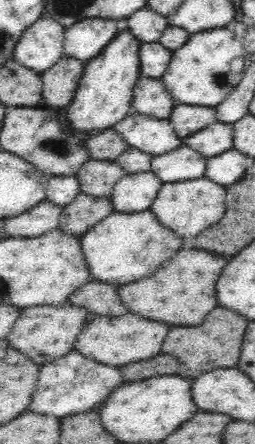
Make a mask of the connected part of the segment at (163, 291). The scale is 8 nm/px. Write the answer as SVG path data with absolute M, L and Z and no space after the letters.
M182 248L176 258L158 268L152 278L120 288L120 298L132 312L142 312L150 320L168 322L174 326L196 326L212 312L216 304L216 280L226 266L226 258L196 248Z

